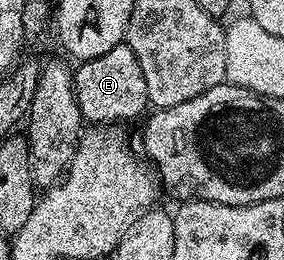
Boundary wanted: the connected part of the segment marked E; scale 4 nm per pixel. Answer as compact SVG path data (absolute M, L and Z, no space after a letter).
M124 44L103 52L103 56L86 58L81 67L73 70L73 87L82 119L89 124L126 124L149 106L147 80L143 80L143 68L135 60L135 52Z

